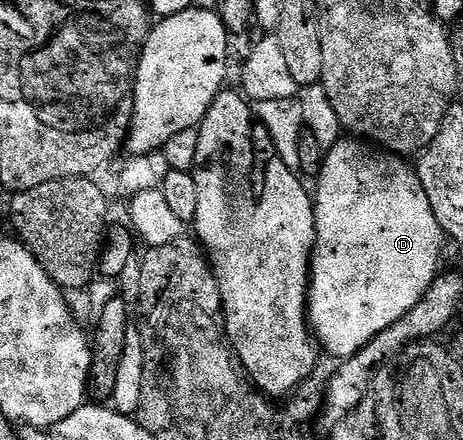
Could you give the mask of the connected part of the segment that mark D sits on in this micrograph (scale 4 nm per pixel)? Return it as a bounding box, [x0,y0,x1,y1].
[309,139,445,359]

